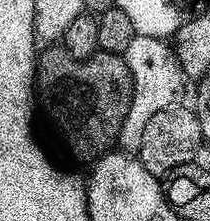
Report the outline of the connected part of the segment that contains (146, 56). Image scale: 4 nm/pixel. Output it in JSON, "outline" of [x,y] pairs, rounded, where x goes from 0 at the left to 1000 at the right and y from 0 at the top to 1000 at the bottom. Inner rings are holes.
{"outline":[[[648,158],[586,253],[629,330],[633,430],[629,466],[610,484],[605,534],[590,538],[557,643],[590,688],[643,692],[671,670],[681,588],[719,525],[867,452],[862,430],[890,385],[890,353],[829,217],[771,172]]]}

